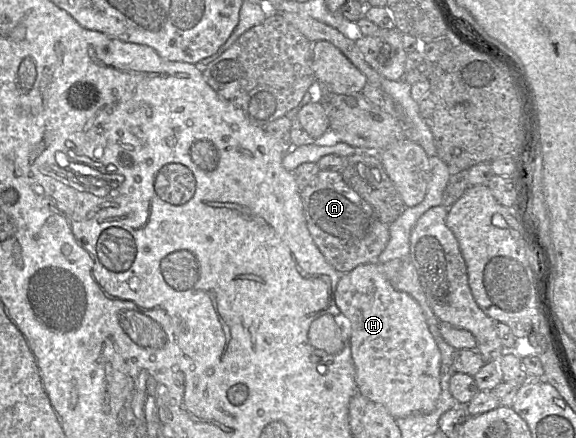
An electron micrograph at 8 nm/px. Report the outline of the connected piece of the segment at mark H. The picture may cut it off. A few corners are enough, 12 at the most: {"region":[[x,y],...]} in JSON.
{"region":[[378,262],[342,274],[358,392],[431,413],[441,353]]}

